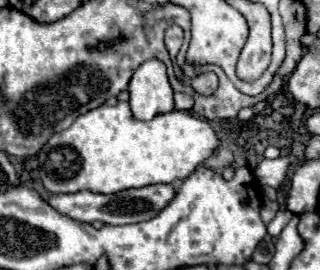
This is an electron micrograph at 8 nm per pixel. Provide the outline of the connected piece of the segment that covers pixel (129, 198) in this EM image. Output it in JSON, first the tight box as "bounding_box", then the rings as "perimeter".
{"bounding_box":[48,185,174,225],"perimeter":[[[148,185],[142,189],[126,189],[114,195],[100,195],[100,193],[92,193],[92,191],[78,191],[78,193],[70,193],[70,195],[52,195],[48,199],[50,207],[54,207],[58,213],[82,221],[82,223],[94,223],[94,221],[102,221],[106,225],[128,225],[128,223],[140,223],[140,221],[148,221],[152,219],[160,209],[164,209],[172,195],[174,195],[174,187],[172,185]]]}

